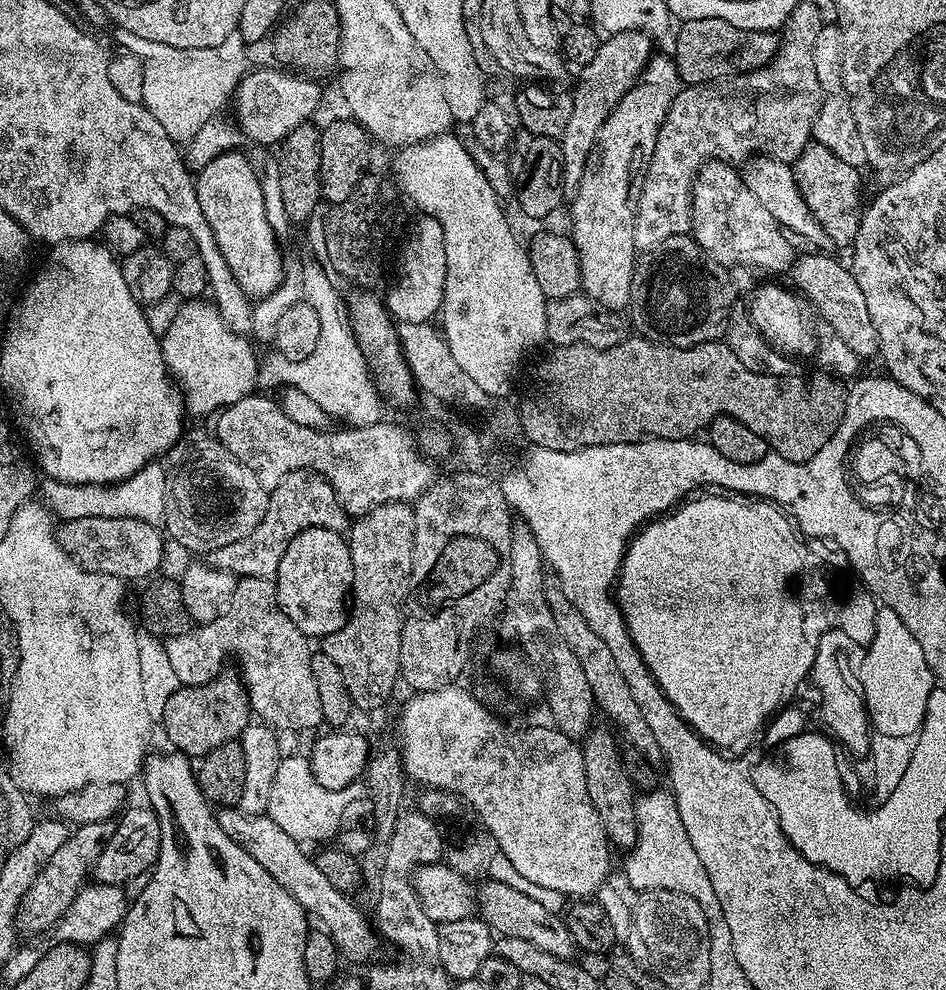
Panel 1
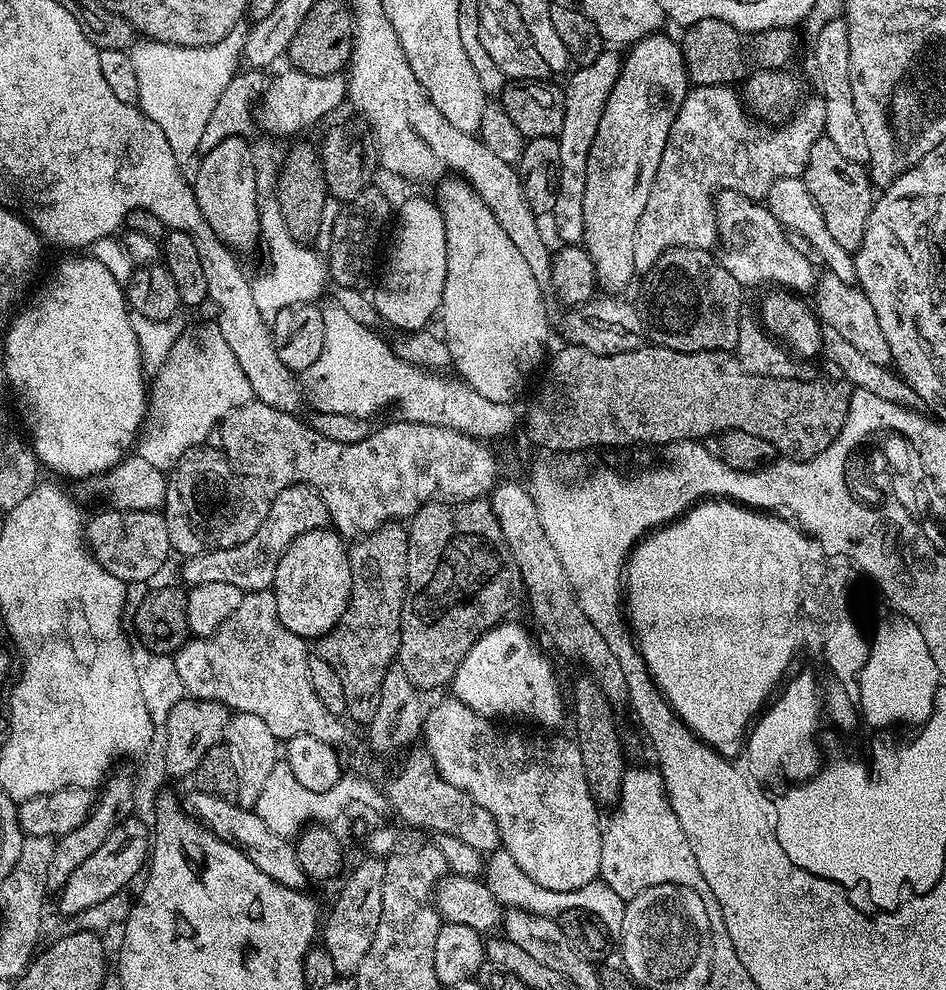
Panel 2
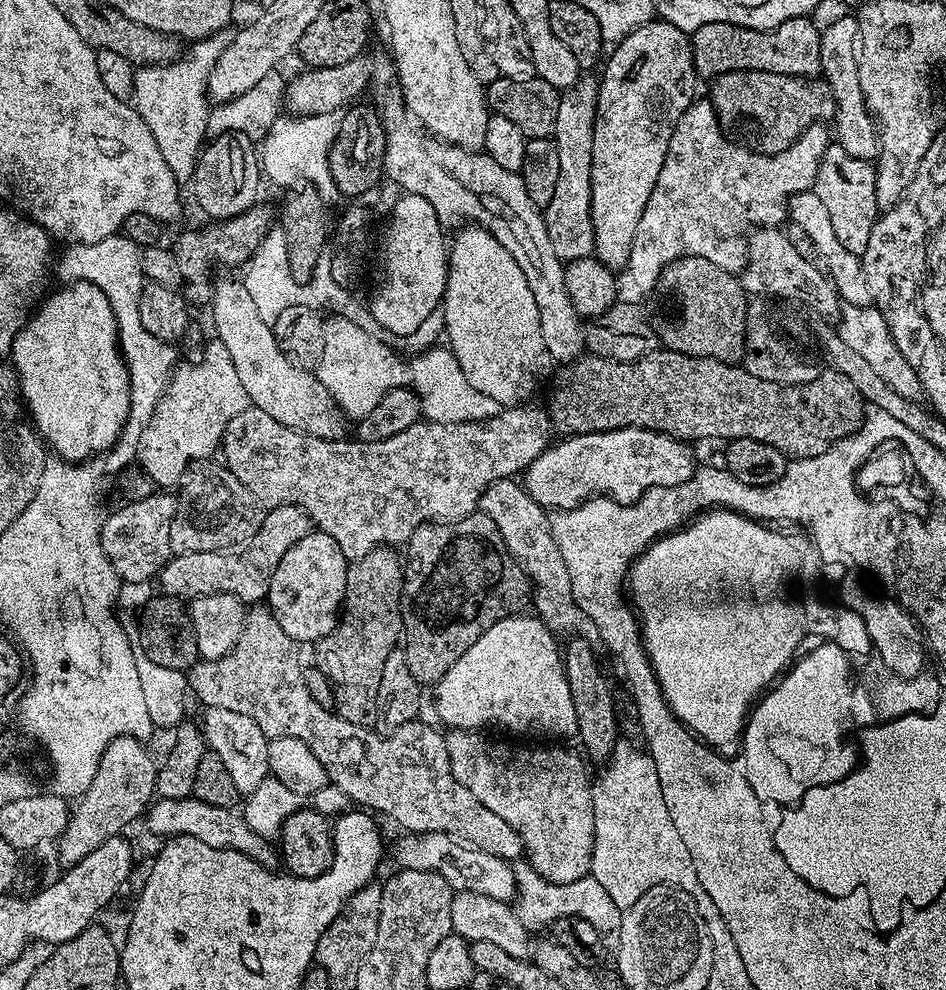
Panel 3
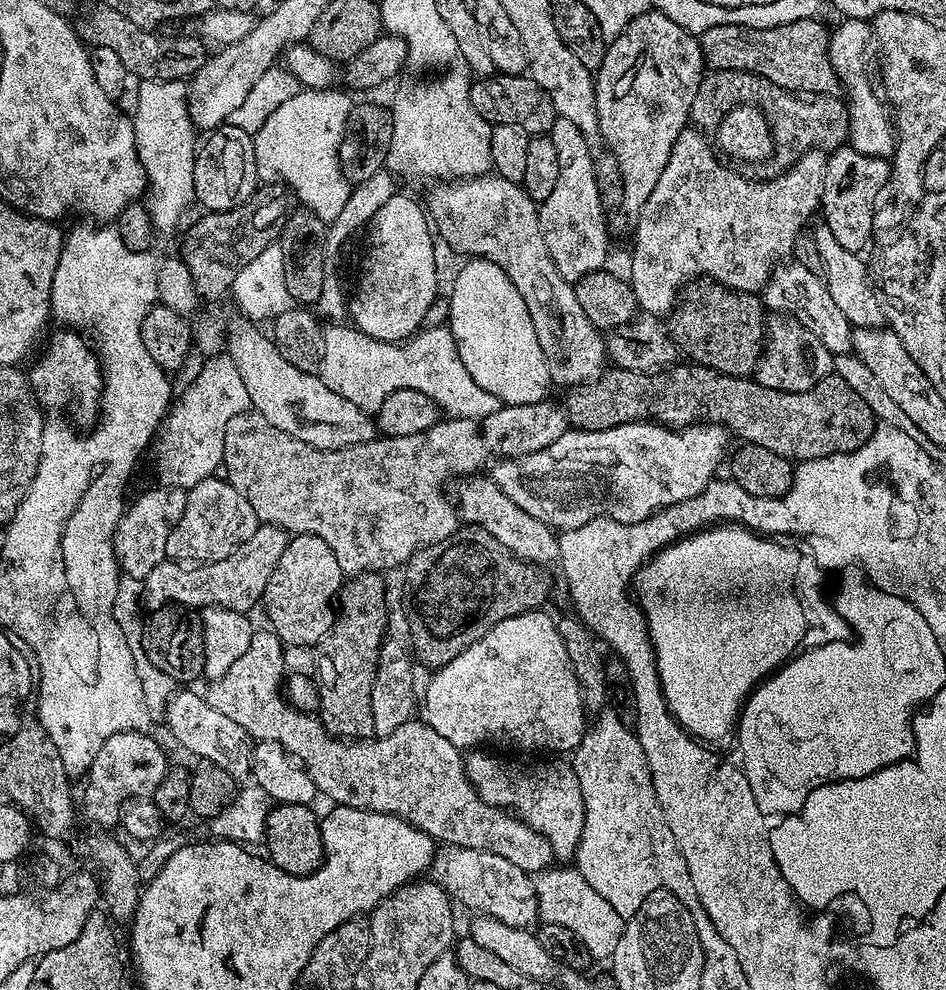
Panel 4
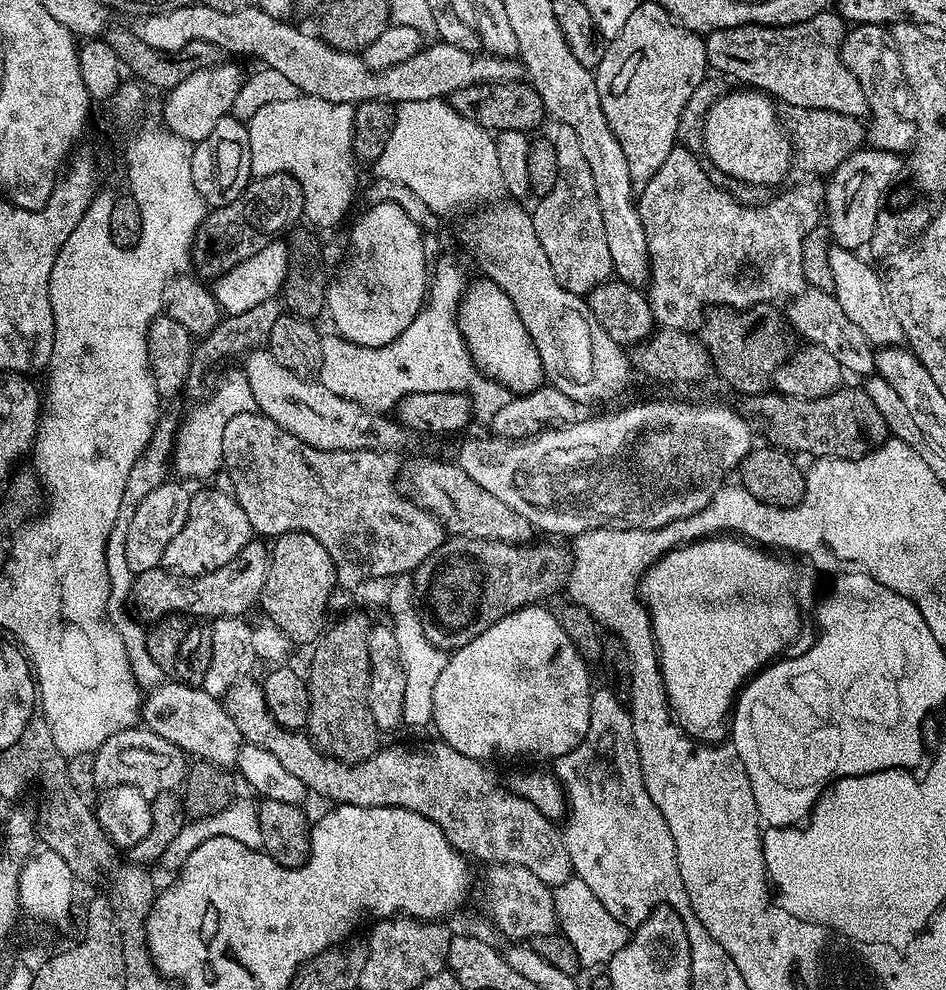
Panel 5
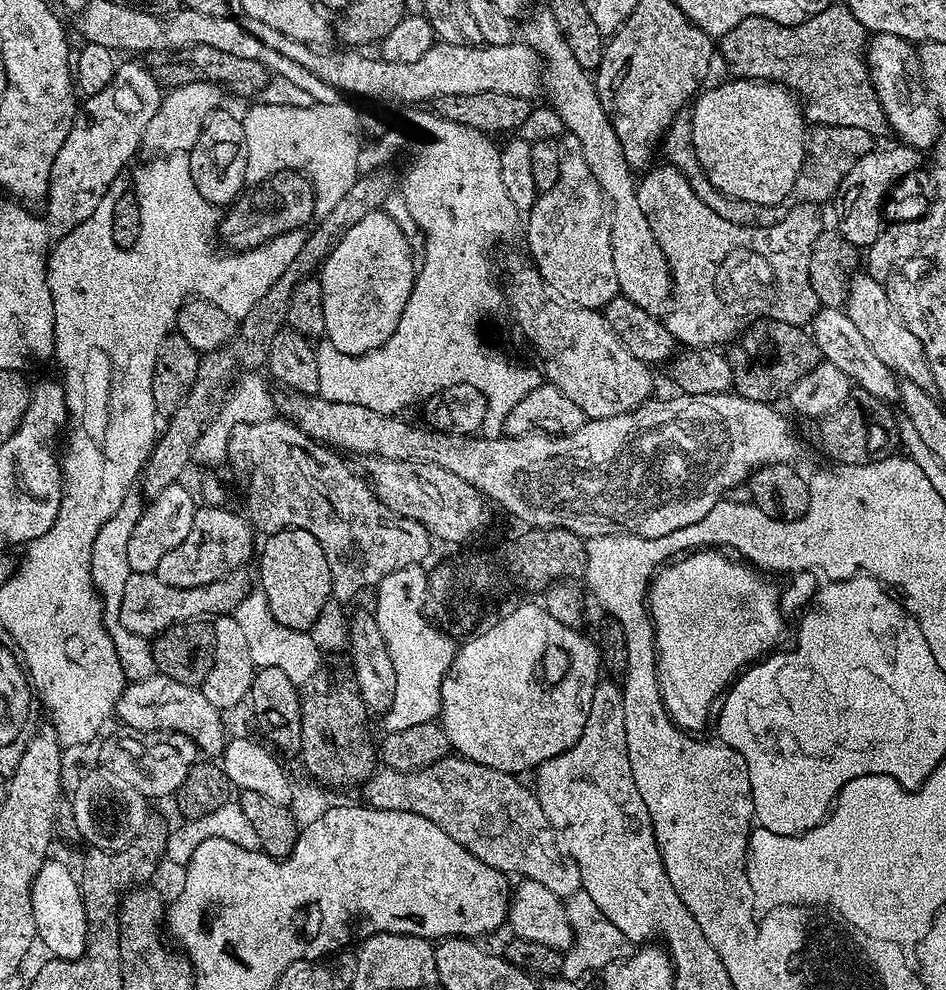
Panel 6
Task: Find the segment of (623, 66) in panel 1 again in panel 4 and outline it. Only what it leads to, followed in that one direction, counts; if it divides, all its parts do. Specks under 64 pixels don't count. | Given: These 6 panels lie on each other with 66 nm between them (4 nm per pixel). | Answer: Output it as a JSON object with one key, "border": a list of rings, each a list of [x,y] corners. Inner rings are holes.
{"border":[[[559,118],[554,122],[551,133],[558,154],[558,183],[550,198],[539,205],[540,229],[546,250],[558,266],[558,274],[570,282],[586,278],[586,274],[601,271],[608,260],[608,226],[604,222],[604,208],[600,205],[602,193],[596,180],[596,160],[582,130]]]}

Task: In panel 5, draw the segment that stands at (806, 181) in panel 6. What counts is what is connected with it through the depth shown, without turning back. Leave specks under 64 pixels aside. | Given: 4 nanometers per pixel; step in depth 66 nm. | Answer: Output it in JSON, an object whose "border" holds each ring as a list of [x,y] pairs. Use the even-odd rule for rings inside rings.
{"border":[[[789,107],[786,112],[786,131],[792,141],[792,151],[798,161],[798,168],[804,174],[816,178],[827,177],[850,154],[854,154],[866,144],[866,124],[863,119],[838,114],[834,110],[818,110],[817,108]]]}

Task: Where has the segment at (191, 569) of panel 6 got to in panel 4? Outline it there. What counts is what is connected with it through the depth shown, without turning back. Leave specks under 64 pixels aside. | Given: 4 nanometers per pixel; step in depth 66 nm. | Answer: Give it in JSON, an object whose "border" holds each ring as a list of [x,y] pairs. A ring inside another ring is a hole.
{"border":[[[227,479],[203,480],[187,489],[186,510],[182,510],[182,518],[178,518],[174,530],[170,530],[170,538],[166,538],[166,557],[177,562],[222,560],[234,554],[238,545],[246,543],[257,527],[254,506],[250,506]]]}

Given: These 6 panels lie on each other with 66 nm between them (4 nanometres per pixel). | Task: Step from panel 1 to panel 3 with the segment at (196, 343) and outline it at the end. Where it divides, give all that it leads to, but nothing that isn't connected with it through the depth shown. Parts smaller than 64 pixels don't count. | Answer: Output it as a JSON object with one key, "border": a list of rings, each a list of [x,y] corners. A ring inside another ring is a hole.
{"border":[[[212,342],[212,345],[201,354],[197,364],[182,364],[173,371],[166,390],[154,410],[154,418],[146,422],[142,438],[138,438],[135,463],[139,471],[149,476],[153,485],[160,490],[175,489],[187,477],[193,466],[211,461],[215,457],[212,455],[215,452],[217,455],[221,447],[230,418],[242,414],[242,410],[250,407],[246,390],[234,370],[234,362],[230,362],[230,354],[226,354],[219,342]]]}

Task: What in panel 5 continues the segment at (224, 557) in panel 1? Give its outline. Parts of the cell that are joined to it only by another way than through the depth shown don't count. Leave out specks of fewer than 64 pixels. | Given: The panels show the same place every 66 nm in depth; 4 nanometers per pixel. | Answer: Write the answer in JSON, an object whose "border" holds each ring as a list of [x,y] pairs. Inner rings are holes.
{"border":[[[250,542],[233,560],[226,562],[226,566],[201,576],[178,576],[163,566],[151,568],[135,577],[131,607],[136,607],[135,615],[144,622],[163,620],[165,616],[173,614],[187,614],[192,618],[243,617],[248,614],[244,612],[257,607],[266,586],[269,555],[270,548],[267,543]]]}

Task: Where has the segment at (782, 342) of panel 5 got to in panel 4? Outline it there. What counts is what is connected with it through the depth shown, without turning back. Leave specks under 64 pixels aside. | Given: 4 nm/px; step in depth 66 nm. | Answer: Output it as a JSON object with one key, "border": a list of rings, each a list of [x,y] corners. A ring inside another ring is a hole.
{"border":[[[692,282],[677,299],[667,317],[666,327],[677,349],[683,355],[685,352],[691,363],[713,368],[722,374],[751,377],[766,340],[764,312],[766,305],[759,295],[745,295],[715,282]],[[732,344],[748,344],[754,346],[754,350],[732,350]]]}

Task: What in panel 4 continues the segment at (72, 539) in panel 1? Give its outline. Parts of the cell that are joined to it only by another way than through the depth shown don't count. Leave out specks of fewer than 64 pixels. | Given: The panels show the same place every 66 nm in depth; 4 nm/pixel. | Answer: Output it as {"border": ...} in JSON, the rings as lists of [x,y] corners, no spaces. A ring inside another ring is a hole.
{"border":[[[155,486],[144,492],[136,501],[127,505],[126,511],[116,523],[116,532],[112,535],[112,545],[116,555],[116,563],[125,576],[143,580],[166,558],[166,538],[170,538],[170,530],[182,518],[182,510],[186,510],[186,492],[183,488],[165,488]]]}

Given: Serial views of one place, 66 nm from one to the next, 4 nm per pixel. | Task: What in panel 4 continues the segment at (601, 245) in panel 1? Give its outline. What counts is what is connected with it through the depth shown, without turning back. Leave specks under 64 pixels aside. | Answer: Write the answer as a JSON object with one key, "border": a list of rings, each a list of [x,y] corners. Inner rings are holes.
{"border":[[[655,10],[638,14],[638,18],[627,24],[622,34],[608,44],[602,66],[594,72],[598,126],[603,147],[616,161],[616,168],[620,171],[618,201],[629,212],[629,217],[639,216],[642,206],[646,206],[646,198],[650,198],[654,191],[678,134],[689,127],[691,102],[705,73],[699,39],[678,26],[678,22],[670,22],[666,14]]]}

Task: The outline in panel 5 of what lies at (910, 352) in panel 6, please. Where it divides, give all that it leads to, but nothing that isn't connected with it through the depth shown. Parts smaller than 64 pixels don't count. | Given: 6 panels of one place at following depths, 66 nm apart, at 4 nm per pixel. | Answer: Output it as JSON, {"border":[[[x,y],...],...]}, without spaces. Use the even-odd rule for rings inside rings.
{"border":[[[832,246],[828,250],[829,266],[833,278],[832,295],[836,297],[838,306],[846,313],[846,318],[866,334],[873,346],[896,346],[904,340],[904,331],[894,318],[888,306],[888,295],[884,292],[884,282],[879,271],[876,272],[864,260],[859,260],[857,253],[850,248]]]}

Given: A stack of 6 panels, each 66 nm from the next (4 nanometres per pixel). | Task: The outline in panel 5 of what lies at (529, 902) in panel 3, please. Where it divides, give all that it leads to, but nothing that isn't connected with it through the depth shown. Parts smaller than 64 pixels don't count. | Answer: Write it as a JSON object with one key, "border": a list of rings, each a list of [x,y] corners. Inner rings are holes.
{"border":[[[573,876],[566,883],[557,885],[553,895],[559,931],[575,946],[583,967],[605,965],[628,944],[629,927],[606,910],[586,882]]]}

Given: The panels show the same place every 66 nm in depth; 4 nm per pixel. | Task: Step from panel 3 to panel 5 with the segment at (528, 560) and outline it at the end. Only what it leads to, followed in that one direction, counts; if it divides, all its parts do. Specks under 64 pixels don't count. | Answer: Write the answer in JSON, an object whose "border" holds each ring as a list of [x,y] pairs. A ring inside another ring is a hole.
{"border":[[[432,460],[418,465],[408,476],[408,488],[411,499],[436,517],[452,536],[473,536],[519,545],[533,539],[532,524],[526,522],[518,510],[510,510],[506,502],[482,490],[482,486],[478,486],[478,482],[474,482],[474,478],[470,478],[470,474],[466,474],[454,462],[442,464]]]}

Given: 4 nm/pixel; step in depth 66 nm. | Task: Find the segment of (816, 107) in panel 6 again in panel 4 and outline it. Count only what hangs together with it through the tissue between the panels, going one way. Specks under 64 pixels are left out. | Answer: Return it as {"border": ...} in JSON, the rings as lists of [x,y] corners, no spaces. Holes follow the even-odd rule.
{"border":[[[813,18],[789,24],[779,24],[773,28],[751,28],[741,24],[710,26],[710,30],[699,33],[698,39],[705,69],[711,71],[746,70],[774,82],[774,86],[782,86],[788,92],[834,96],[841,91],[841,87],[840,80],[834,74],[834,66],[830,66],[829,35],[829,25],[824,25],[820,18]]]}

